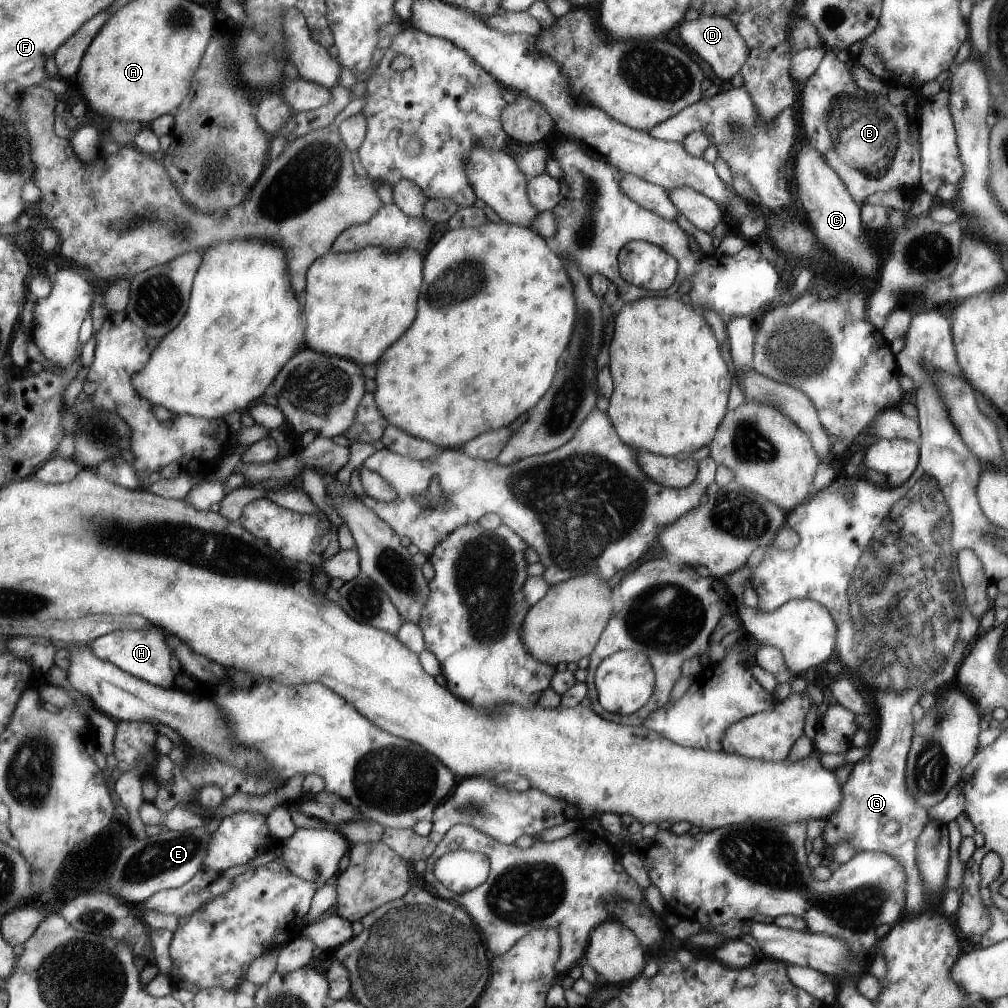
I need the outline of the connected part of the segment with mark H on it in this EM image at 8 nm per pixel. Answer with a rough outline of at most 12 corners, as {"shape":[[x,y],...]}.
{"shape":[[152,623],[94,640],[100,658],[133,677],[174,687],[183,665]]}

